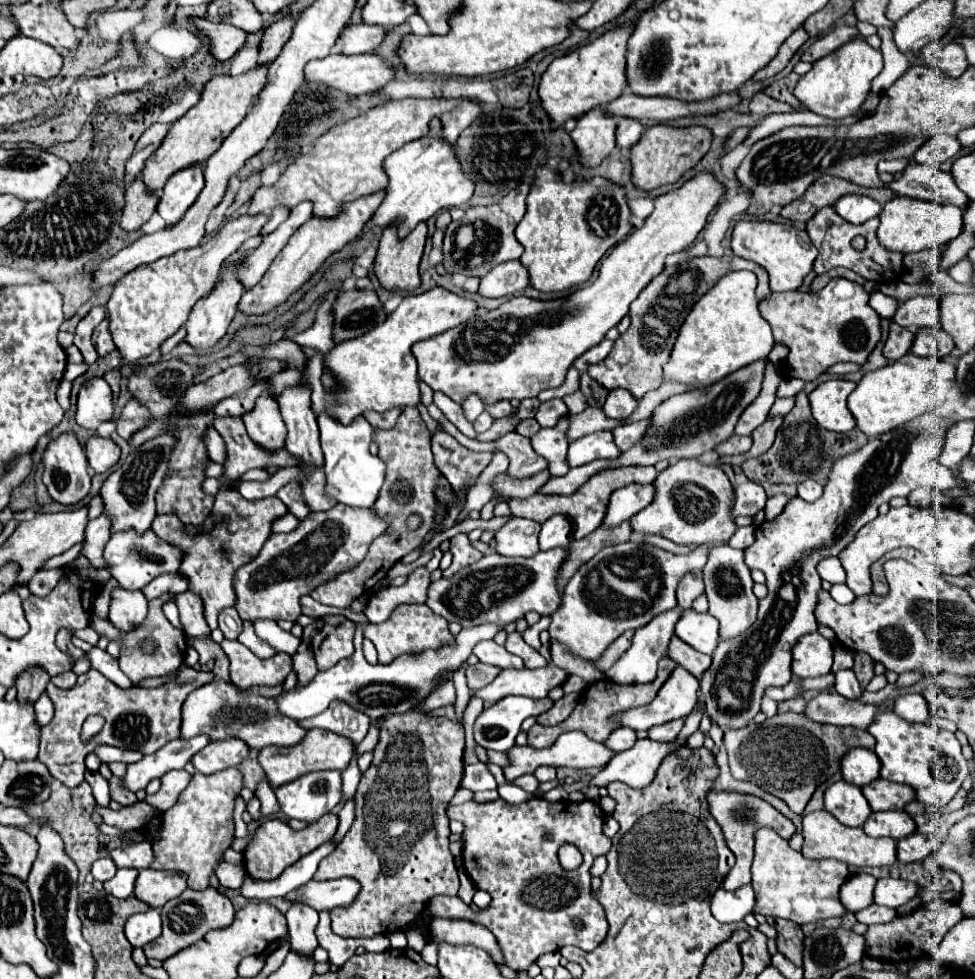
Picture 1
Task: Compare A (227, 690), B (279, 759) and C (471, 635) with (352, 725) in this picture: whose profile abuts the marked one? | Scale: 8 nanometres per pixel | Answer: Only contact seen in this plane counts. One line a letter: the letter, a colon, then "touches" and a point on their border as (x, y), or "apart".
A: touches (301, 726)
B: touches (334, 732)
C: touches (343, 701)

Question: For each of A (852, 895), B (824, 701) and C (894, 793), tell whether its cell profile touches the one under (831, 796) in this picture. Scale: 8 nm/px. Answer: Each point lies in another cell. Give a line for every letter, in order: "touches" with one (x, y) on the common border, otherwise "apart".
A: apart
B: apart
C: touches (866, 799)

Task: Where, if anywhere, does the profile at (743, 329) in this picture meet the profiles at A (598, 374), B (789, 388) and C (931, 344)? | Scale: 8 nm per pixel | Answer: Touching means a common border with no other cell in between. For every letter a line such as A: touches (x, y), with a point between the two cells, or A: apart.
A: touches (701, 297)
B: apart
C: apart

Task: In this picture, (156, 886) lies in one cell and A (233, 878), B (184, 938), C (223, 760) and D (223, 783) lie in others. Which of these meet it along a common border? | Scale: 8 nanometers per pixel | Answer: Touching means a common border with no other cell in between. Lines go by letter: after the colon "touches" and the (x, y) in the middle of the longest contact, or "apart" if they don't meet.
A: apart
B: touches (175, 897)
C: apart
D: touches (171, 872)

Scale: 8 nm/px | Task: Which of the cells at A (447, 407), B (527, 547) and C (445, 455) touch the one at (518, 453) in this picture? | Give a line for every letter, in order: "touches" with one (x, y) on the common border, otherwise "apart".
A: touches (453, 423)
B: apart
C: touches (463, 445)

